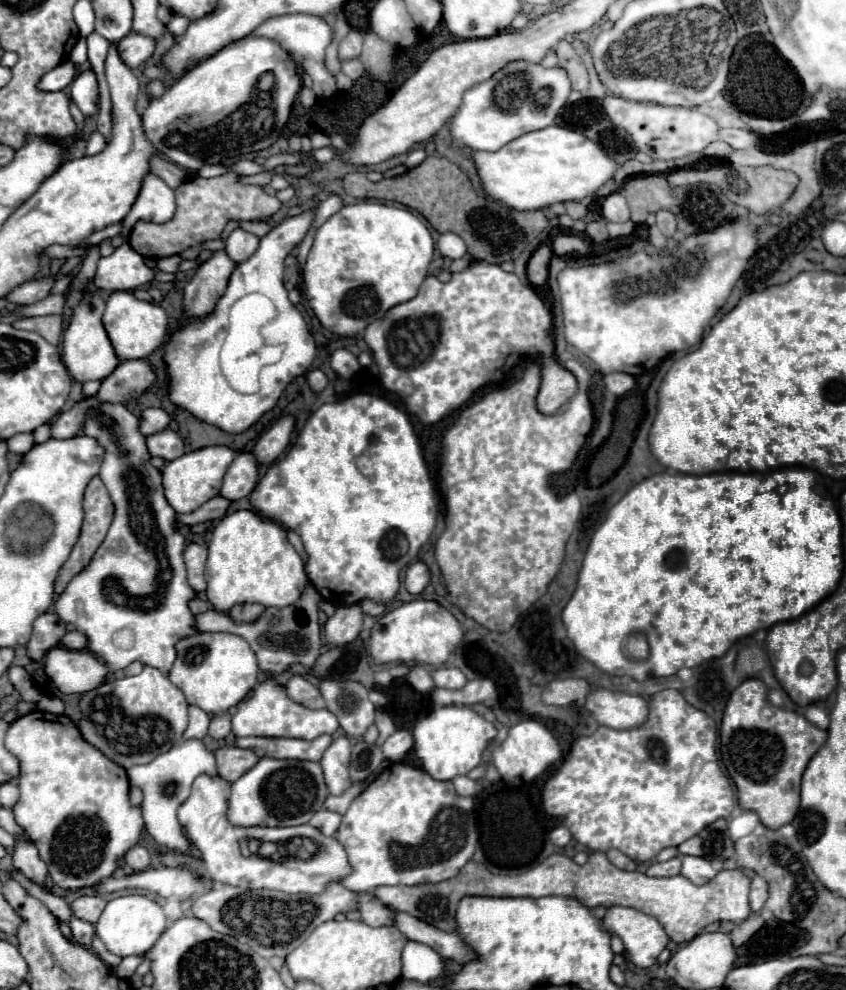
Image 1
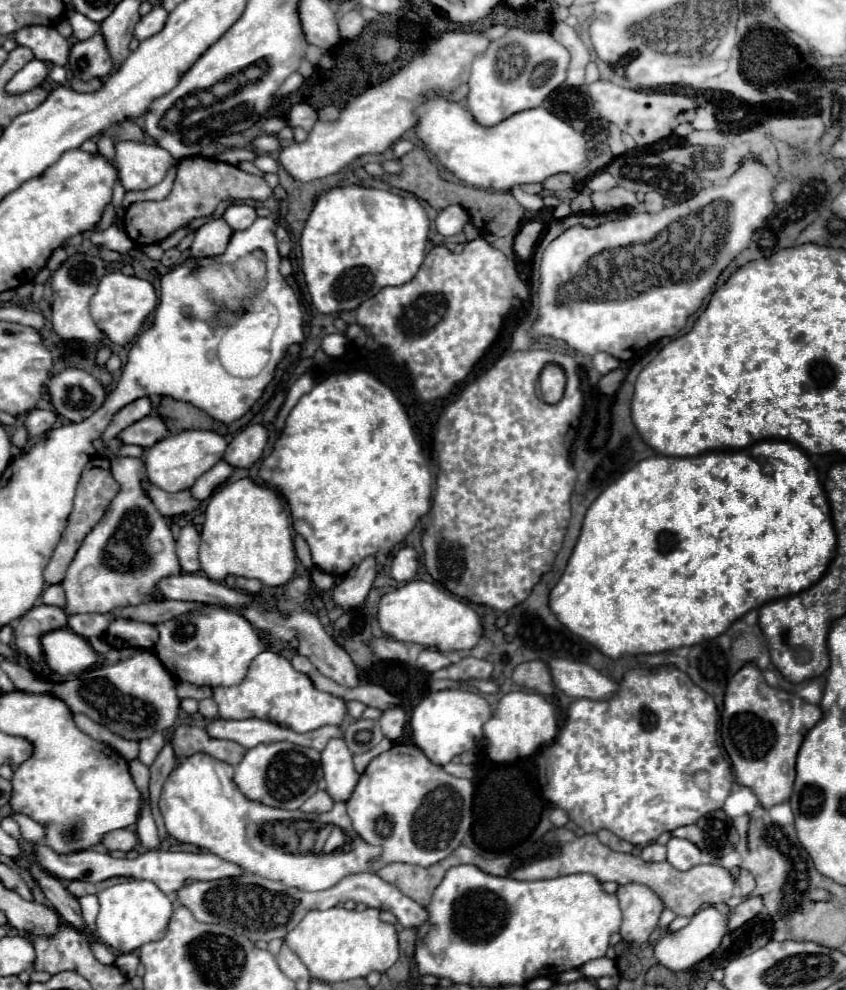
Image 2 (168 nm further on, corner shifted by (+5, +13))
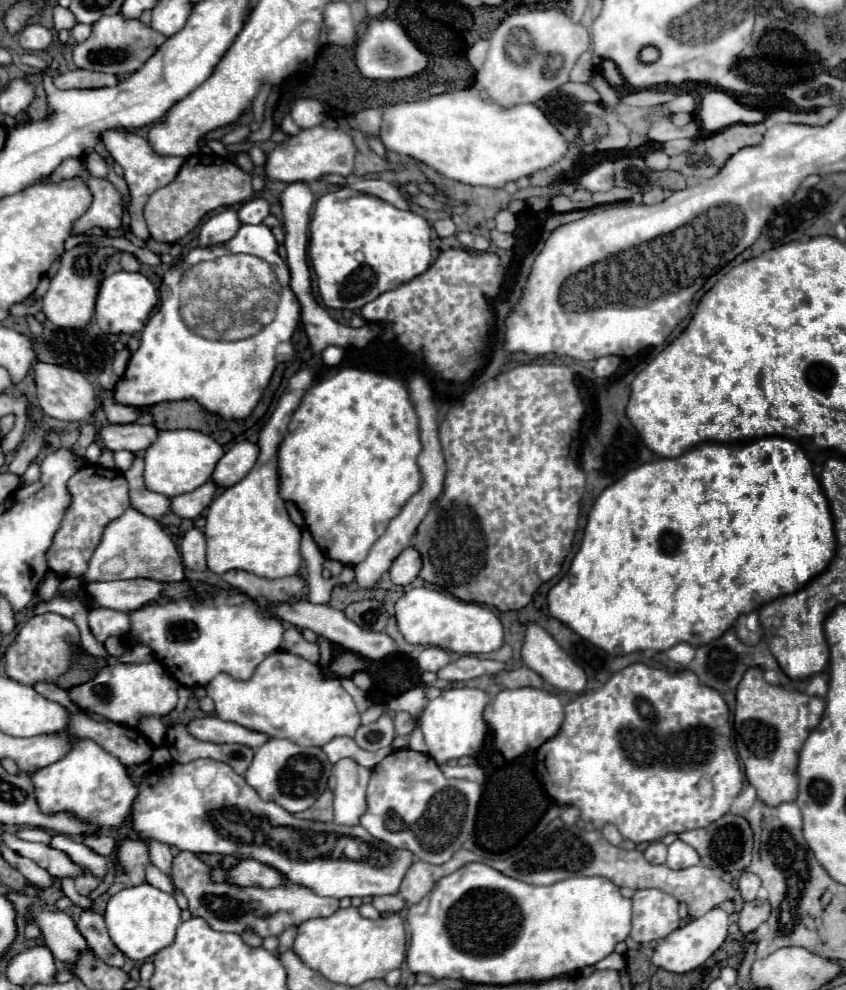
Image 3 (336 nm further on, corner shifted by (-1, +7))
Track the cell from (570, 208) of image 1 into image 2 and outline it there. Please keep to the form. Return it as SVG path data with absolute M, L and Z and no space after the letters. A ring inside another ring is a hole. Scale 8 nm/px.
M557 173L557 175L551 175L549 179L545 179L541 185L543 185L545 191L559 193L563 189L571 189L573 187L573 177L569 173Z

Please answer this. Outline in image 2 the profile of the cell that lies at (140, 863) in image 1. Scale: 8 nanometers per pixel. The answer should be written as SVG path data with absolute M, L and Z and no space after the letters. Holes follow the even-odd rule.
M117 829L117 831L109 831L103 839L101 839L103 847L109 851L131 851L137 845L137 835L129 829Z

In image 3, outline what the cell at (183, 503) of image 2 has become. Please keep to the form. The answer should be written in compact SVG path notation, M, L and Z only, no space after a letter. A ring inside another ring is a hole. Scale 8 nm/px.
M137 457L129 471L125 471L125 479L131 485L131 507L141 511L147 517L163 519L171 511L171 499L159 493L153 493L145 487L143 481L143 459Z

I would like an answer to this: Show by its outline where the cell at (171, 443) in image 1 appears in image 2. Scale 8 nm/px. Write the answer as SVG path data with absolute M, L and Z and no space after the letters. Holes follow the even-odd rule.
M149 415L149 417L143 417L141 421L129 425L129 429L123 429L117 439L123 443L123 445L139 445L139 447L151 447L155 445L157 441L165 439L167 437L167 427L163 425L163 421L157 417L157 415Z

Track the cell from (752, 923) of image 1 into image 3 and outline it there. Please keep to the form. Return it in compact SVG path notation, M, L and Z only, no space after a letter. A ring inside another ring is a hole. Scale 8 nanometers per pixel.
M755 899L751 903L745 903L737 921L741 933L755 931L761 923L769 919L769 913L771 913L771 905L765 899Z

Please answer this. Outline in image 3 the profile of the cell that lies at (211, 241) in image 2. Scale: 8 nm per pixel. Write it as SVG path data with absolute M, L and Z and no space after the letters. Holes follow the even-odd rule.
M223 209L215 215L211 215L203 225L199 233L199 247L211 247L211 245L223 245L229 239L235 237L241 223L237 219L235 209Z

